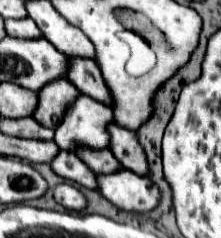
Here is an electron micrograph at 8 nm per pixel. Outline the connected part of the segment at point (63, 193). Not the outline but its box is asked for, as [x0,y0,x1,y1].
[52,182,86,210]

